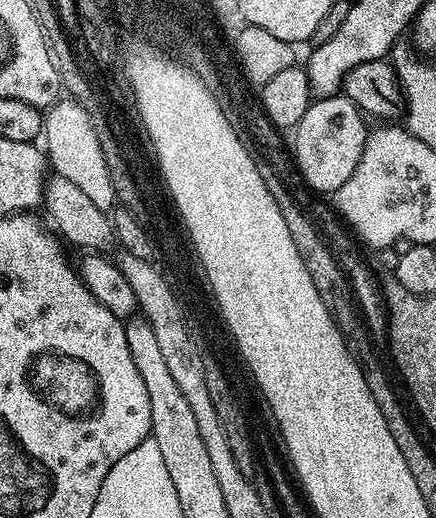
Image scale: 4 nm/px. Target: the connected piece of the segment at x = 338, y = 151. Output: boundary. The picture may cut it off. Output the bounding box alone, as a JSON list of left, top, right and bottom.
[294,96,370,196]

